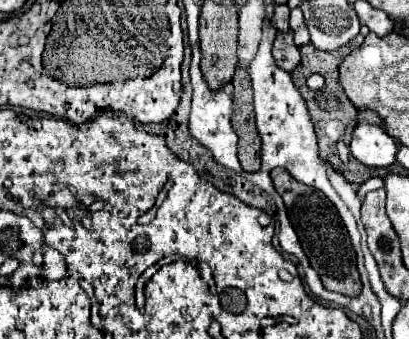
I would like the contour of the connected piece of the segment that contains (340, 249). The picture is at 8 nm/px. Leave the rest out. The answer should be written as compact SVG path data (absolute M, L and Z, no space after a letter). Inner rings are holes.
M274 168L270 172L270 176L274 180L274 188L284 198L284 204L288 208L288 218L290 218L296 234L300 236L302 248L308 254L312 268L318 270L324 288L346 294L346 296L358 296L362 292L362 282L360 282L360 274L356 268L356 254L350 246L348 230L346 230L342 218L338 216L334 204L320 190L294 180L284 168ZM328 242L334 242L334 246Z

